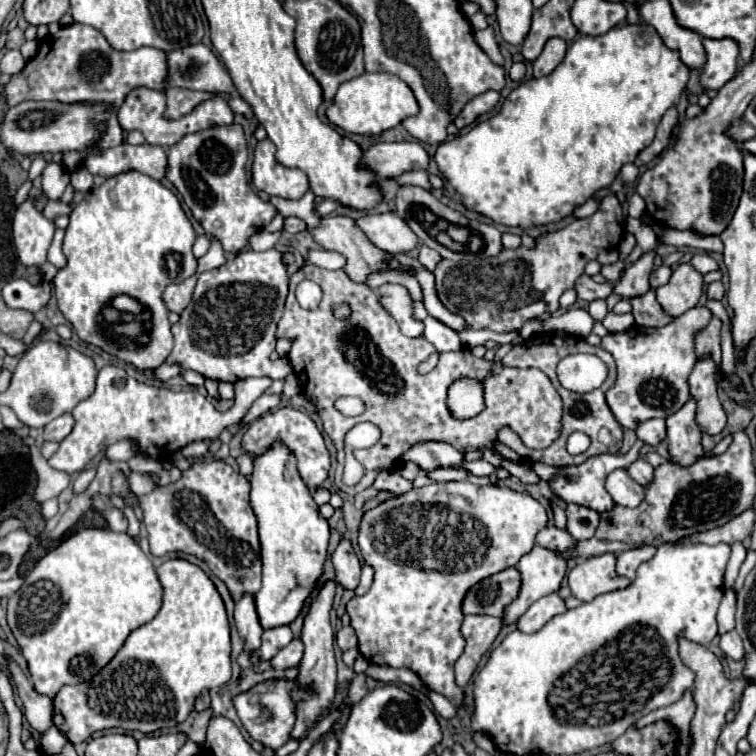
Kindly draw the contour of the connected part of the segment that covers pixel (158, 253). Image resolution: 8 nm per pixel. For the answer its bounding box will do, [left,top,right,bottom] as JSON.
[53,172,197,370]

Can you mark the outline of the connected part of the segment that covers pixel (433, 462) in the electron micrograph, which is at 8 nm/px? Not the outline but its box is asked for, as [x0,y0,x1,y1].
[401,440,463,470]

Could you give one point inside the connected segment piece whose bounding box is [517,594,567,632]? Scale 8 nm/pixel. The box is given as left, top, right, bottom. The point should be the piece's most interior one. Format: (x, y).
(540, 612)

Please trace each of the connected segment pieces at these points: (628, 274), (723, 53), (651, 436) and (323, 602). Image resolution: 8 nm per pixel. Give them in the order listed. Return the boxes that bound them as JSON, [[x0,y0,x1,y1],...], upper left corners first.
[[615,252,655,298],[699,38,739,90],[635,418,665,446],[289,582,337,740]]

